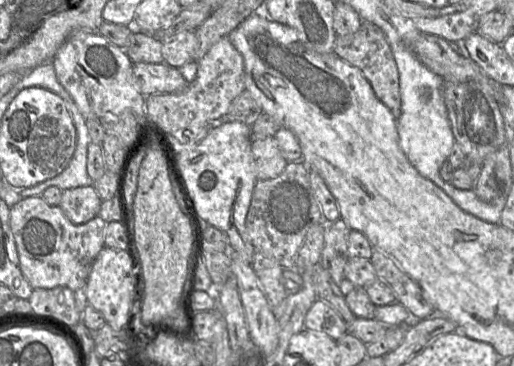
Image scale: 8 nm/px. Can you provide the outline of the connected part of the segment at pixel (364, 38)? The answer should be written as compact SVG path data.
M362 21L357 32L346 36L337 36L334 53L362 72L377 98L398 120L401 114L399 73L393 53L383 31L372 23Z

